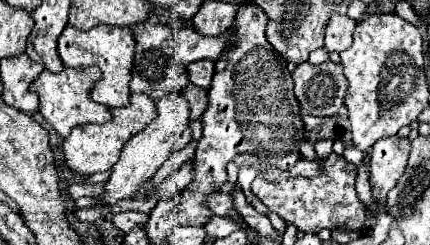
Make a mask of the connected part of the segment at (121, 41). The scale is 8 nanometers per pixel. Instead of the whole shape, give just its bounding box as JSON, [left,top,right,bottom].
[59,24,135,108]

